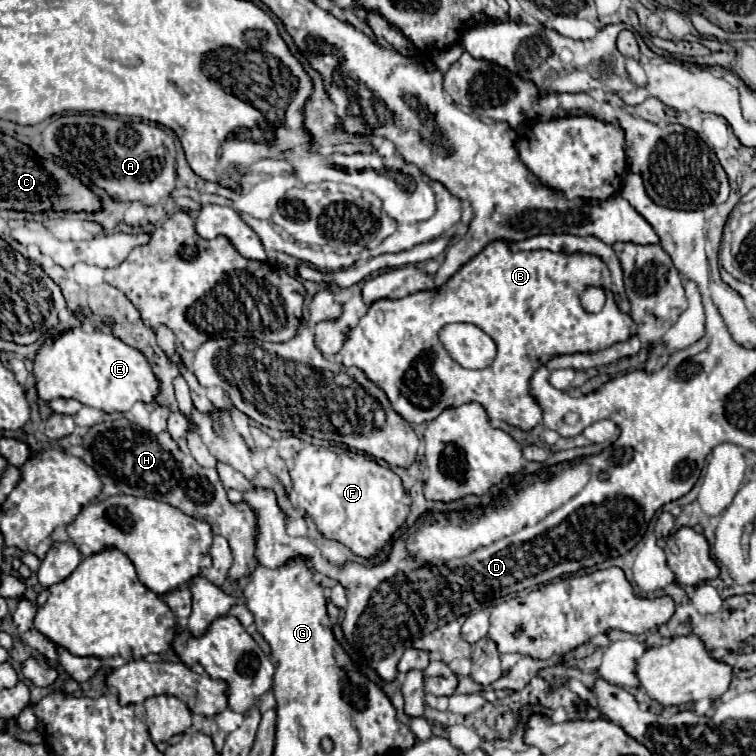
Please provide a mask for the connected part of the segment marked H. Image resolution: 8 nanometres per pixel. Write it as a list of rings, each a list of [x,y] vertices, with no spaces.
[[[120,418],[92,426],[84,436],[84,450],[86,464],[90,464],[100,474],[104,486],[116,486],[122,494],[154,498],[172,506],[180,506],[192,518],[208,522],[214,534],[224,536],[234,556],[230,578],[248,578],[258,568],[256,512],[246,502],[232,504],[226,498],[226,490],[216,468],[202,468],[192,458],[184,438],[172,440],[168,432],[150,434],[140,426],[130,424],[126,418]]]

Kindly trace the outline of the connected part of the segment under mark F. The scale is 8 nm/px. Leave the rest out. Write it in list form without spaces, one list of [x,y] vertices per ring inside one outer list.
[[[306,446],[304,450],[298,452],[294,460],[294,468],[290,470],[290,478],[294,482],[290,492],[290,502],[294,510],[302,508],[314,520],[318,532],[324,538],[342,542],[356,556],[362,558],[374,558],[392,540],[392,536],[404,526],[406,516],[410,512],[400,476],[394,474],[390,468],[380,466],[376,460],[366,458],[364,454],[340,452],[322,446]]]

